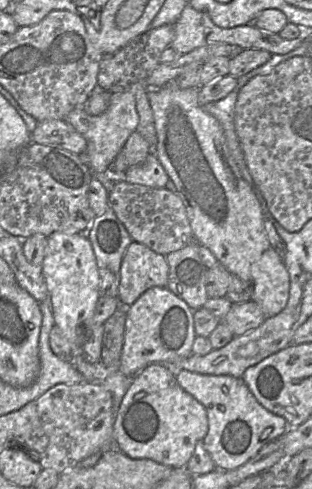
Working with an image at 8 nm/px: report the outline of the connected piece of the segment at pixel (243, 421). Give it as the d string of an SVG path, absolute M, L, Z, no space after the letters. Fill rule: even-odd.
M184 369L177 370L175 378L206 409L208 431L202 444L209 452L216 469L229 471L238 468L263 446L281 437L289 429L286 419L262 406L242 378L201 374Z

